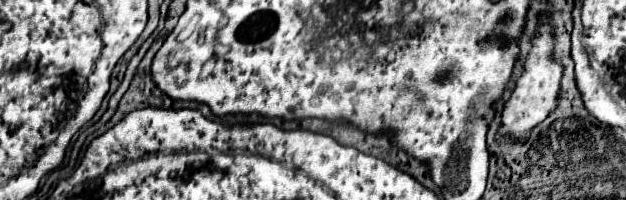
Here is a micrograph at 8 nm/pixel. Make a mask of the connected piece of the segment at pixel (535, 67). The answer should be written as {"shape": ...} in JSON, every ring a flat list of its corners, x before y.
{"shape":[[542,26,540,36,534,40,534,48,528,54,528,60,524,64,524,74,516,82,516,88,510,96,510,100,504,106,502,112,502,128,498,130,500,134,510,134,514,138,528,136,530,128,540,124,550,110,556,108,556,98,560,90,560,78,562,78,562,66,552,60,552,34,550,26]]}

